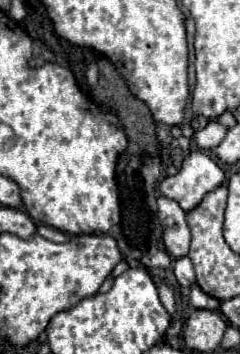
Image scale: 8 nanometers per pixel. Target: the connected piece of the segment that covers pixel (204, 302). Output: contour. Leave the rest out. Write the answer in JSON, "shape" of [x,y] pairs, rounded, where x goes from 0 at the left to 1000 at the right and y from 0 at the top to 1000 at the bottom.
{"shape":[[[821,799],[796,805],[788,845],[796,845],[796,862],[821,867],[821,873],[913,873],[913,850],[888,845],[888,839],[871,839],[863,828],[846,828]]]}

